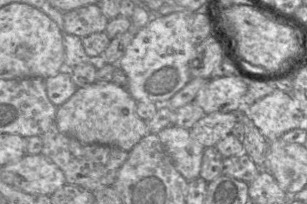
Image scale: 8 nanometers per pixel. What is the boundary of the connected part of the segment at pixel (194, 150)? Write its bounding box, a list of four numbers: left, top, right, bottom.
[157,125,205,183]

